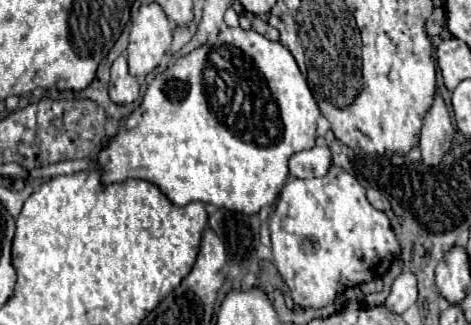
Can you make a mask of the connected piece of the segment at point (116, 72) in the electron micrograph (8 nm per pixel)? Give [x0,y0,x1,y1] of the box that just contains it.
[109,56,139,104]

